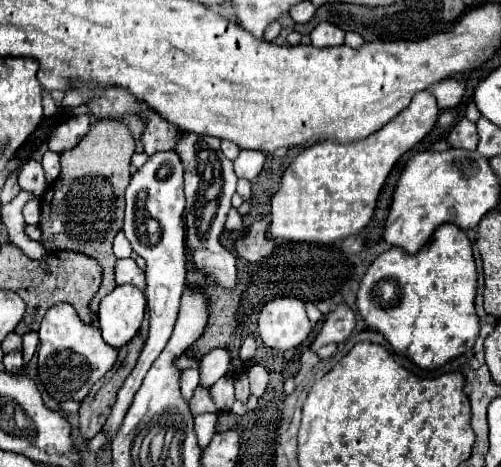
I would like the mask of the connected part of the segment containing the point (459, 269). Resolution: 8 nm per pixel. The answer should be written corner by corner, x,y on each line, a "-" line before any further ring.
442,224
414,256
398,248
380,254
362,278
356,306
366,326
384,334
396,354
412,360
422,370
436,370
474,346
480,328
474,298
472,244
464,230

